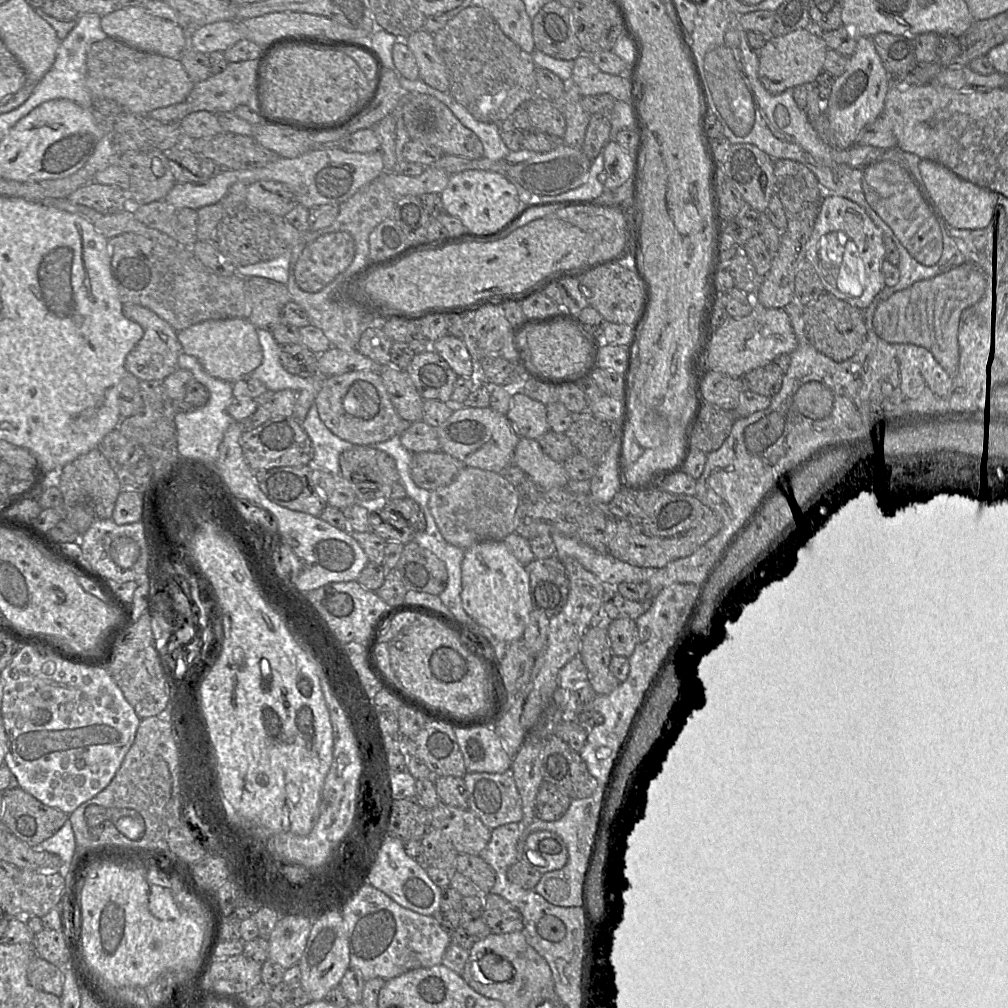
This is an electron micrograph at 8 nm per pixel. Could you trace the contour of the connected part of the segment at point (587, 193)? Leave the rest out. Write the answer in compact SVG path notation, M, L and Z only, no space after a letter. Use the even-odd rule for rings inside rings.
M603 148L592 160L588 178L581 186L554 196L532 196L534 203L547 205L571 205L572 202L591 202L605 190L603 186L604 155Z

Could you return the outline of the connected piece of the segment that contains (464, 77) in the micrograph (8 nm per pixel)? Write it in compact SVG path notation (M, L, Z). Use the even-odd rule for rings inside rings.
M473 5L464 8L433 37L446 65L449 93L475 119L502 122L539 95L531 54L508 38L484 8Z

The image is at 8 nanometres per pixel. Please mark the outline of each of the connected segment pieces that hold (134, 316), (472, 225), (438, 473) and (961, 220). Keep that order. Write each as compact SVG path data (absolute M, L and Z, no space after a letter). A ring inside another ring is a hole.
M122 304L123 315L139 324L144 330L143 337L127 354L125 358L125 369L139 380L163 381L179 369L178 356L182 353L182 346L177 338L177 332L165 320L153 311L140 305Z
M477 169L452 174L440 197L445 212L460 219L465 230L475 233L499 229L522 205L515 185L508 178L497 172Z
M438 450L414 453L409 473L419 488L432 492L450 485L465 467L460 460Z
M920 158L919 170L931 204L948 224L971 231L985 229L990 225L997 211L997 194L960 178L946 166L930 159Z

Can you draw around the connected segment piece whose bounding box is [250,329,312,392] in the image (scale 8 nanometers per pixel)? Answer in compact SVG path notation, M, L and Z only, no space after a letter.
M257 329L262 347L262 363L250 374L263 382L267 390L277 392L284 389L301 391L310 387L312 378L302 378L287 372L280 362L280 346L272 332Z

